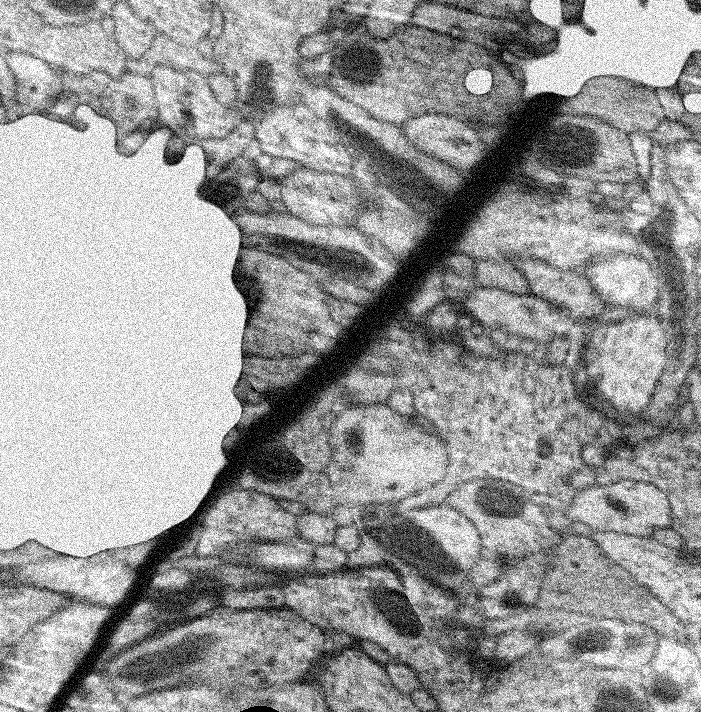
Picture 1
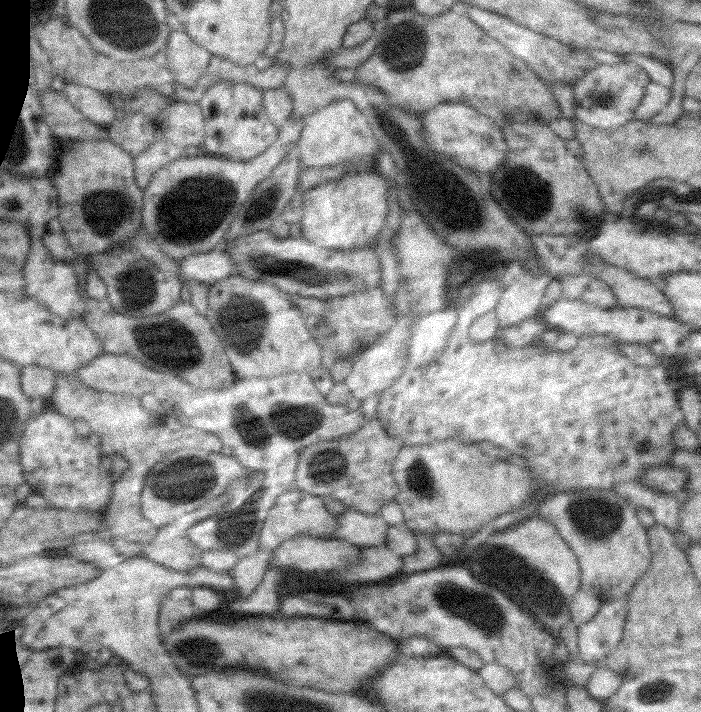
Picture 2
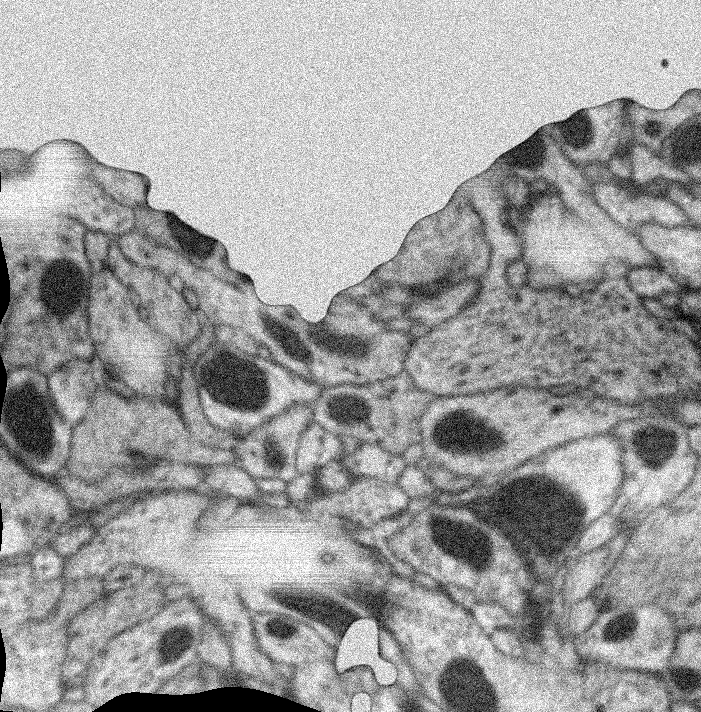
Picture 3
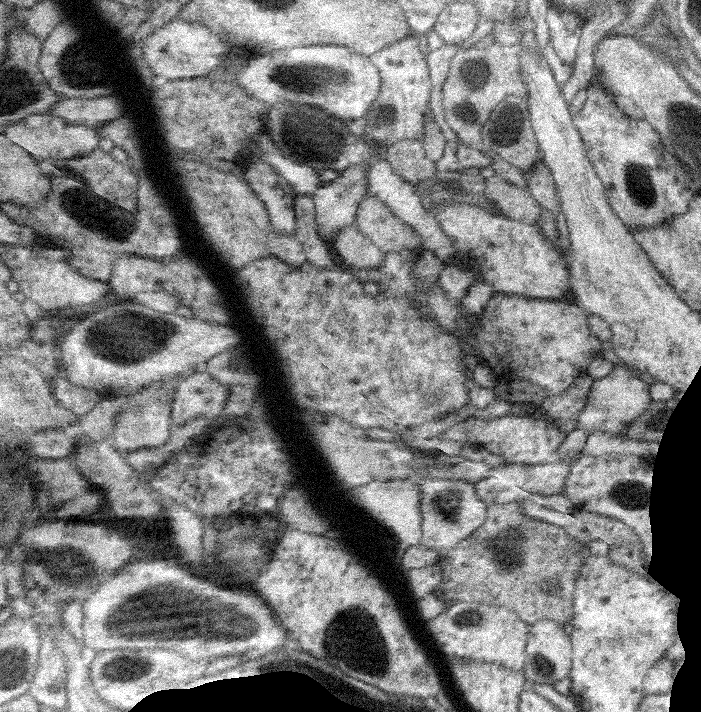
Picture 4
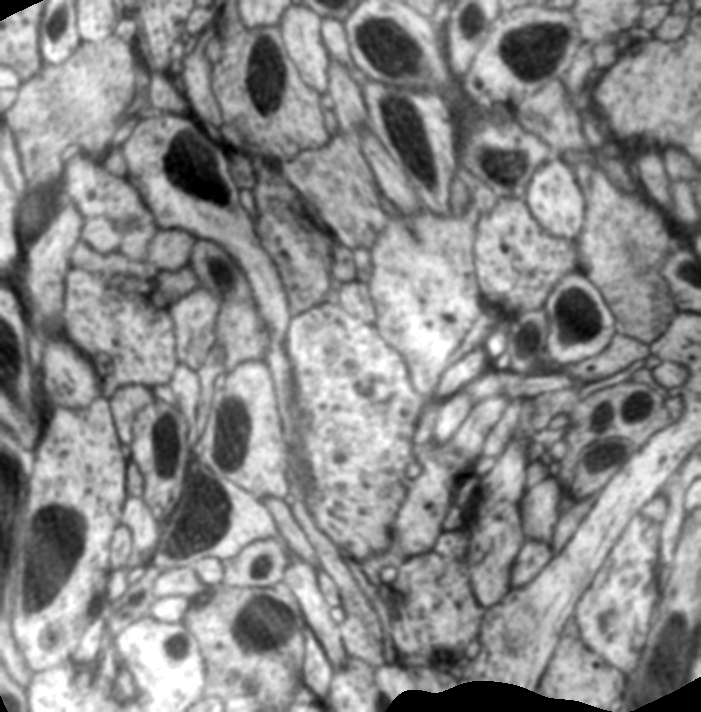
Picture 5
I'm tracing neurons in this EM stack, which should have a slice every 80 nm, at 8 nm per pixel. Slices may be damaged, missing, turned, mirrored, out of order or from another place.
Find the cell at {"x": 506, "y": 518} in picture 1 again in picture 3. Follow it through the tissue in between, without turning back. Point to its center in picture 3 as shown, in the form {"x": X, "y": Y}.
{"x": 661, "y": 468}

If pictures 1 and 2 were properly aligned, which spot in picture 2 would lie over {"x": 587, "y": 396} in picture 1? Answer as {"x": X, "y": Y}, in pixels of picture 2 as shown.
{"x": 692, "y": 391}

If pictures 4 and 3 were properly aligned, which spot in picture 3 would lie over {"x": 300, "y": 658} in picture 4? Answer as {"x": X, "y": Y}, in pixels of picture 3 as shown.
{"x": 420, "y": 695}

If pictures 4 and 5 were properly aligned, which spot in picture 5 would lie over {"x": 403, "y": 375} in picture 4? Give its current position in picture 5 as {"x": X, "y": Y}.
{"x": 352, "y": 519}

